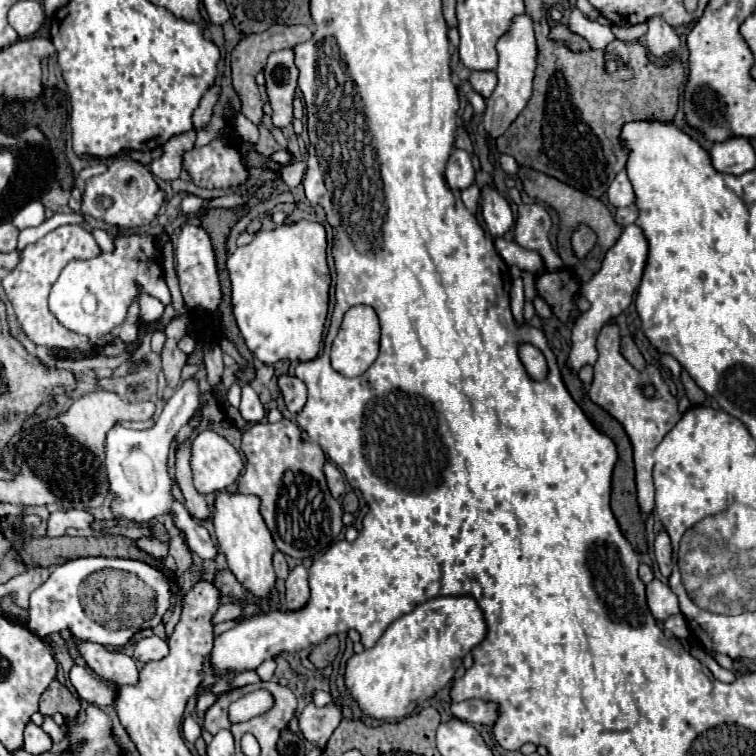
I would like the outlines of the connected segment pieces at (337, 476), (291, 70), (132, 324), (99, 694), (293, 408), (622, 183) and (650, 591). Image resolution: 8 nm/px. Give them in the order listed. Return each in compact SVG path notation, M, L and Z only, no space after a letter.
M326 463L326 465L324 465L324 475L326 475L326 479L328 479L328 489L330 489L332 497L340 499L340 497L344 495L344 489L346 489L346 483L344 483L342 473L338 471L336 465Z
M292 49L274 51L268 57L268 63L264 67L266 75L266 91L270 97L270 105L274 109L272 123L276 127L286 127L292 123L292 99L298 79L298 69L294 65L294 53Z
M132 303L130 311L128 311L126 323L124 323L120 329L116 329L114 335L118 335L120 339L124 339L126 343L134 343L134 341L138 339L138 325L136 325L136 319L138 319L138 317L140 317L140 315L138 315L138 305Z
M74 665L70 669L70 681L72 681L74 689L78 691L78 697L88 703L94 703L98 707L116 703L116 683L112 683L104 677L98 677L88 667Z
M278 375L278 387L290 413L298 413L306 403L306 385L294 375Z
M620 171L616 175L616 179L610 183L610 189L608 189L608 201L612 207L628 207L634 203L634 189L632 189L632 183L628 181L626 177L626 171Z
M654 579L652 583L646 585L646 601L648 601L648 609L652 611L652 615L658 621L668 619L670 615L678 613L678 597L670 591L670 587L658 579Z

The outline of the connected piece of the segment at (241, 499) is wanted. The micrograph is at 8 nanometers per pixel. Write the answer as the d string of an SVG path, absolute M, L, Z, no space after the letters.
M220 491L216 495L216 505L212 513L212 523L218 539L220 551L226 555L230 571L236 579L254 595L254 597L268 597L276 575L272 569L272 555L276 545L268 527L264 525L264 517L260 517L260 499L256 495L242 495L242 493L228 493Z

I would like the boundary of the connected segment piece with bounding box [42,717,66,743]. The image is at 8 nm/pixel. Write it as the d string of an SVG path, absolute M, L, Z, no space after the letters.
M44 717L44 725L42 725L42 729L52 737L54 743L60 743L62 739L66 739L66 731L64 731L62 727L58 727L58 725L52 721L52 717Z

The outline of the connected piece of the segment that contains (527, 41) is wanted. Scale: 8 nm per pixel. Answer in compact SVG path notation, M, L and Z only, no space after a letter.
M520 13L514 17L510 29L498 39L496 51L498 51L498 67L496 67L498 85L488 99L486 113L484 113L484 127L492 137L500 137L510 127L510 123L526 107L532 95L532 79L536 71L538 45L536 45L536 35L534 35L534 21L528 13Z

